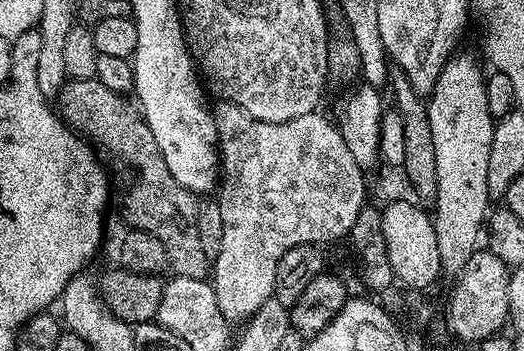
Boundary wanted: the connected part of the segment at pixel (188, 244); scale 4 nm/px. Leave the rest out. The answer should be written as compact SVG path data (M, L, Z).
M97 77L81 80L67 79L60 89L58 103L64 107L62 116L73 129L86 137L101 153L105 152L116 164L129 168L136 177L128 184L124 192L124 220L129 229L146 230L166 246L168 268L182 278L198 278L208 280L210 276L210 252L202 246L202 238L198 238L198 196L190 191L174 174L170 174L170 166L166 166L166 158L162 158L162 150L158 150L158 142L154 142L154 134L144 121L144 113L135 99L127 100L123 91L106 86Z

